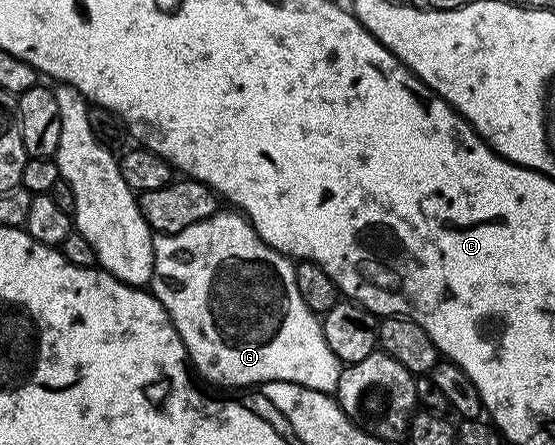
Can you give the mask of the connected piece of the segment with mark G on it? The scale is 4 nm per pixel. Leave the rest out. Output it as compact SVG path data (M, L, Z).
M219 212L208 220L200 220L200 224L192 224L192 228L184 228L184 232L160 234L154 239L154 277L152 293L160 300L162 307L170 313L180 340L184 340L186 353L194 367L207 382L215 383L223 388L253 388L261 382L291 382L309 390L318 390L322 394L337 391L338 381L344 369L343 363L328 348L328 340L324 340L324 332L319 315L313 314L304 304L304 296L300 296L300 288L296 288L295 263L285 254L276 252L252 228L252 224L241 213Z

